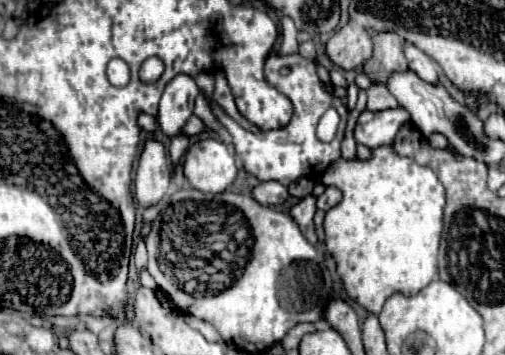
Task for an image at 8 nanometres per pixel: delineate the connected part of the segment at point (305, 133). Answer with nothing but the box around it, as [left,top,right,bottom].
[211,53,347,185]

